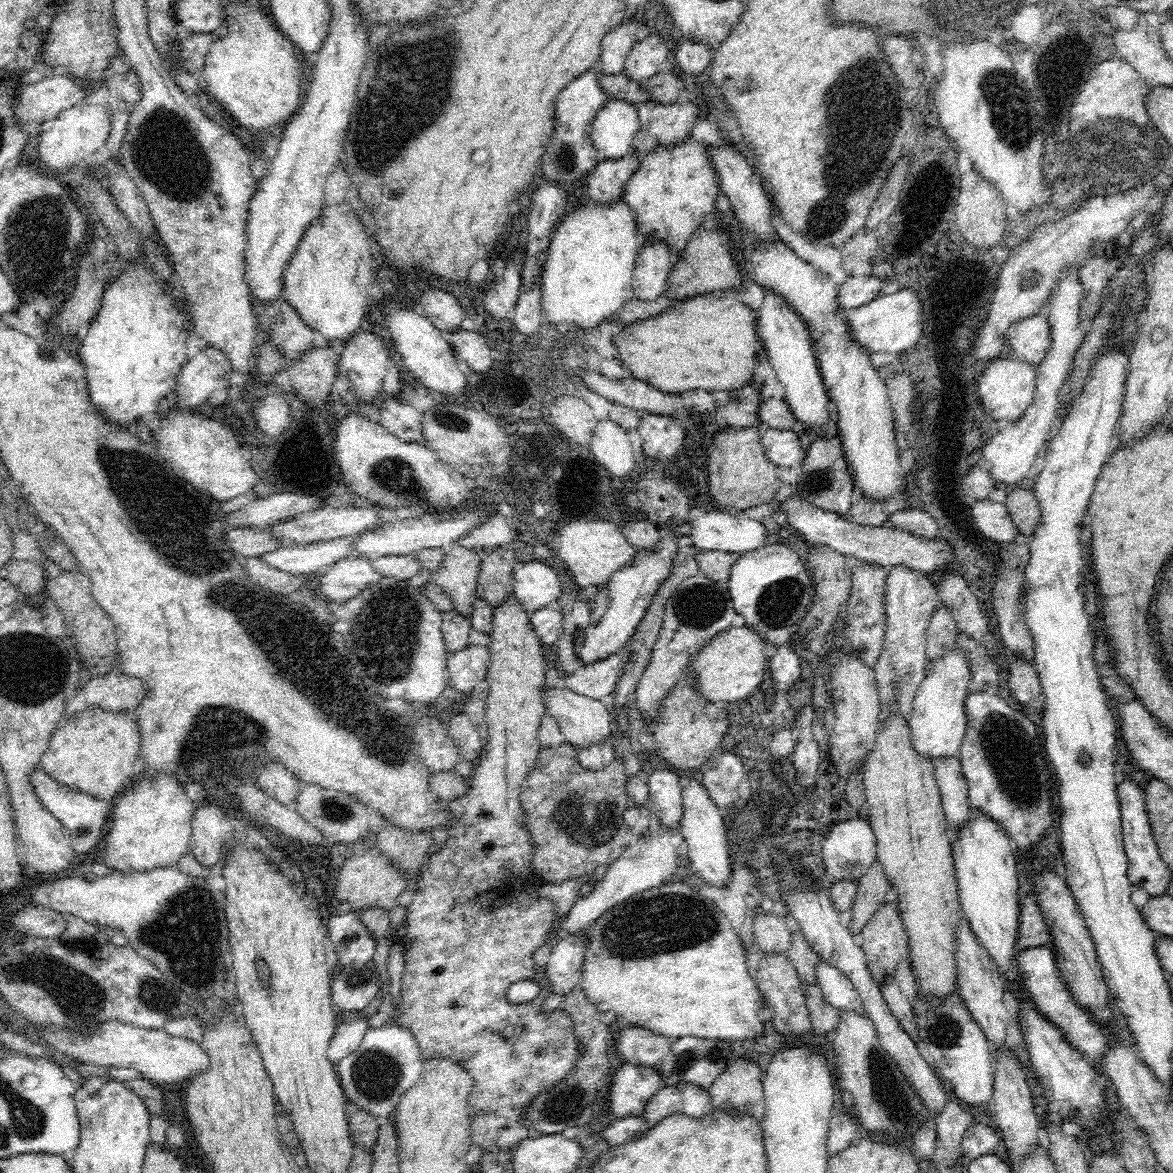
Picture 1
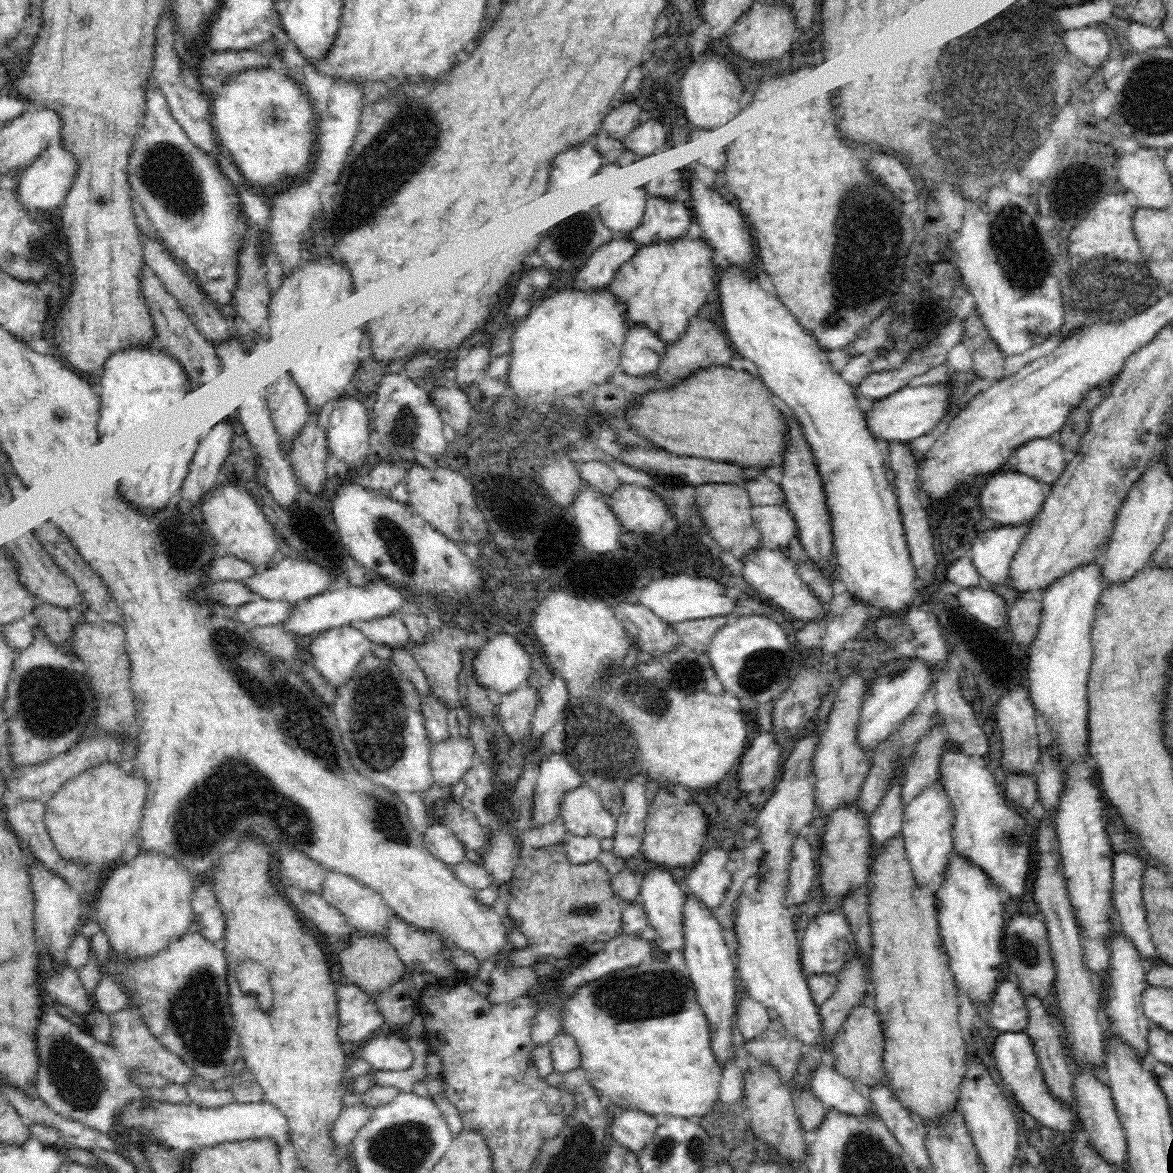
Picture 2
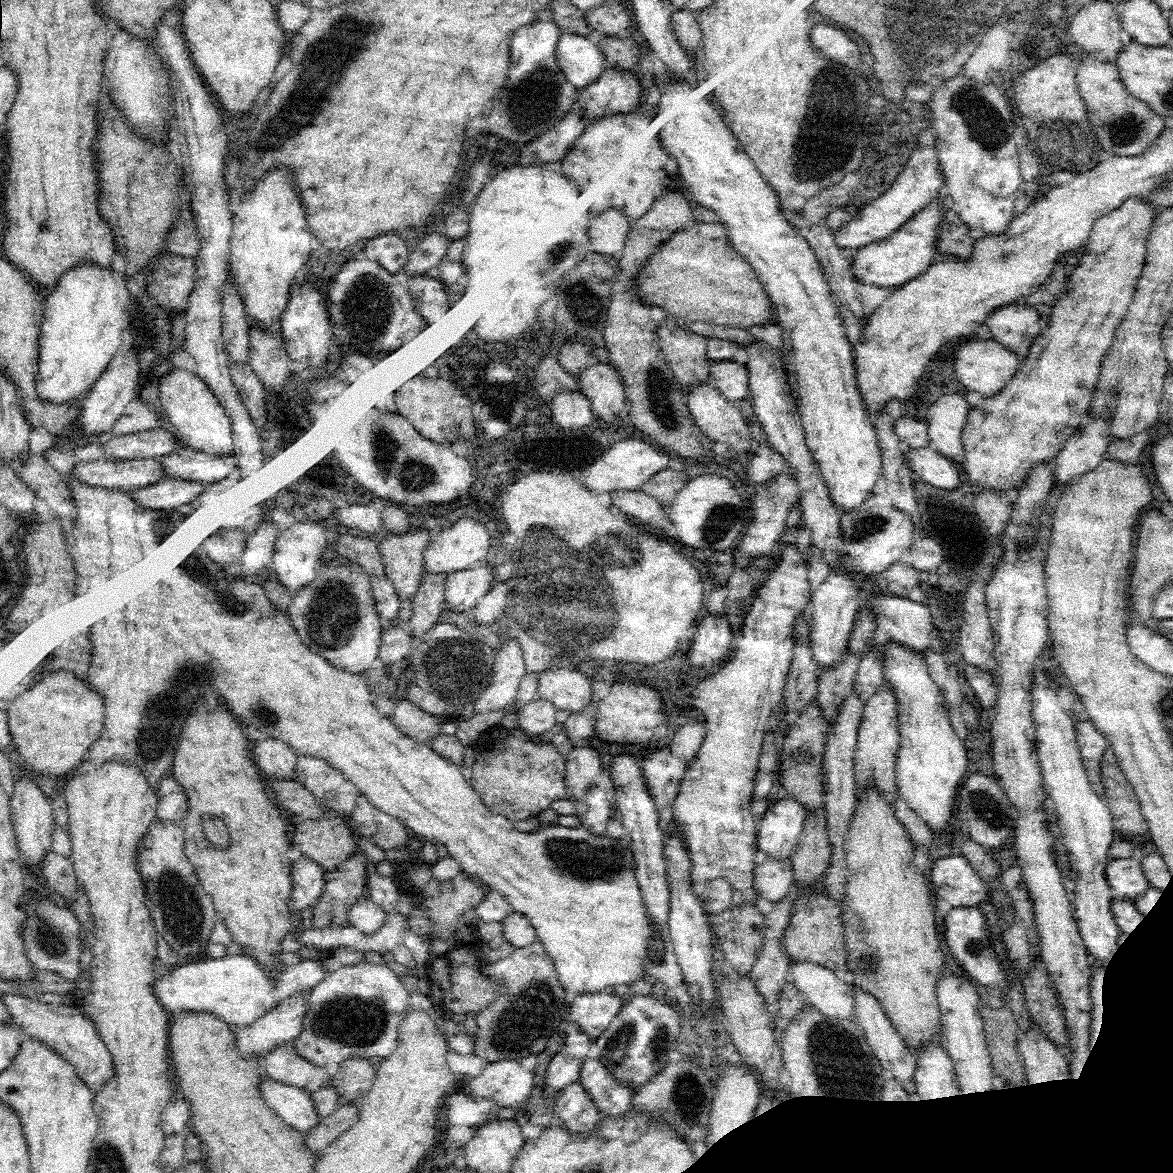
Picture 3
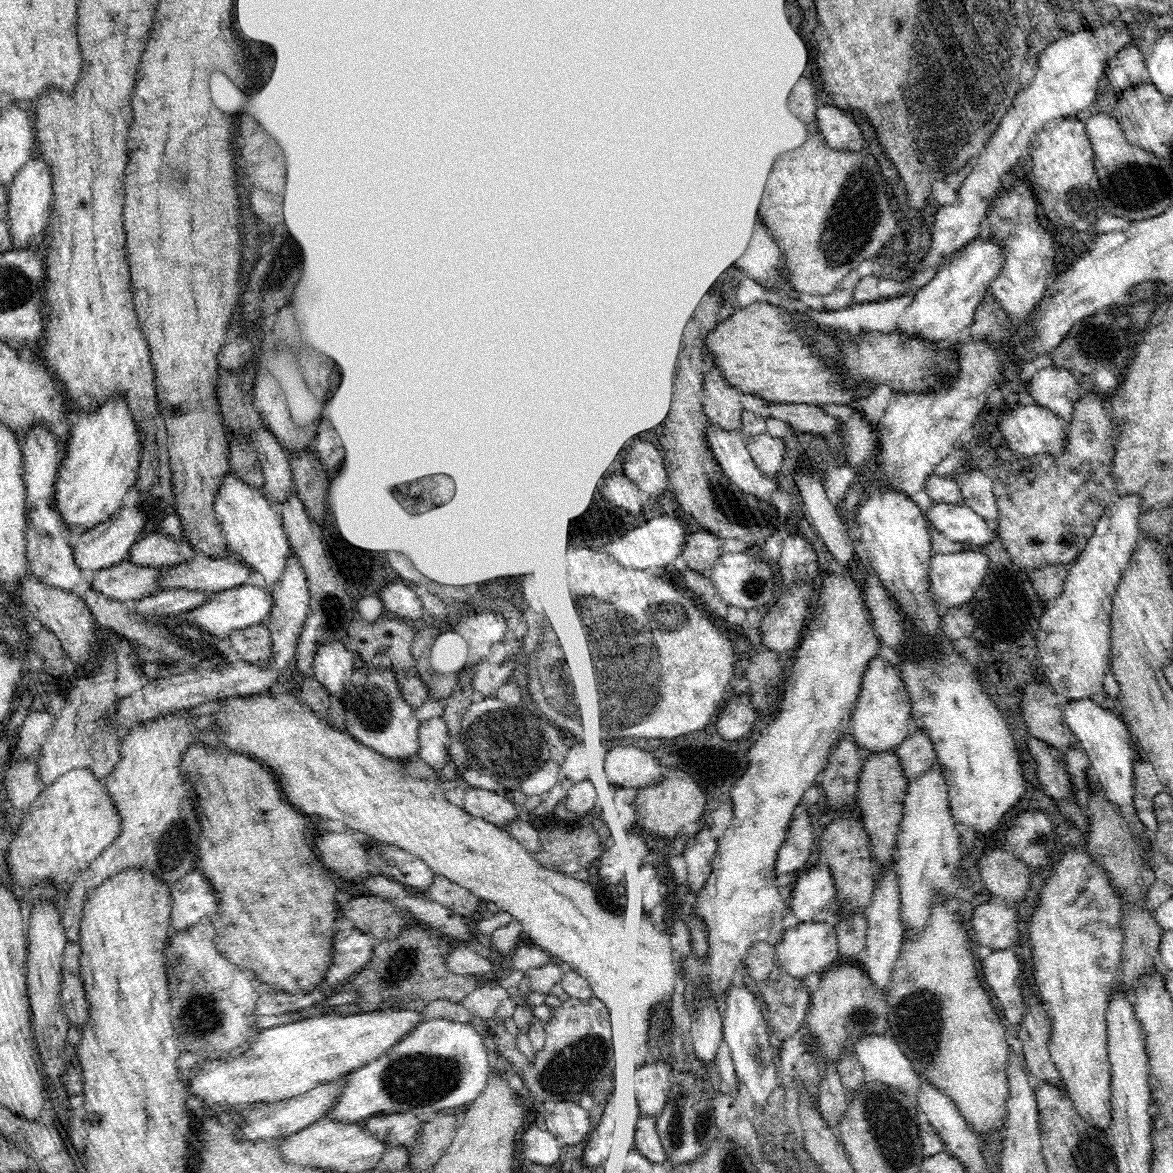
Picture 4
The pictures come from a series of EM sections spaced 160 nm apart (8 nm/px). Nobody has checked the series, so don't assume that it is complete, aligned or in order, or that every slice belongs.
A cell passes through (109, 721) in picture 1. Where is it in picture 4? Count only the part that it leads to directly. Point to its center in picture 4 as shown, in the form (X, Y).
(70, 824)

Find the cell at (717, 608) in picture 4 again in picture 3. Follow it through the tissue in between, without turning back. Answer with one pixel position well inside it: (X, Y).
(639, 503)

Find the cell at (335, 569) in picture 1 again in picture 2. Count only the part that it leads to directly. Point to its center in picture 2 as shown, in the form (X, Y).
(334, 653)

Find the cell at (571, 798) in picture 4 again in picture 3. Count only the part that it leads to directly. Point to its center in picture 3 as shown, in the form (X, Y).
(538, 716)

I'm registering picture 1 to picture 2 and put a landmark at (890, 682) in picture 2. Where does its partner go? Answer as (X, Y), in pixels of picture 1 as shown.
(892, 606)

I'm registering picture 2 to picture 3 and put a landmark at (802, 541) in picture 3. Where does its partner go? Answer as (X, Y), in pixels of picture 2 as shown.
(835, 687)

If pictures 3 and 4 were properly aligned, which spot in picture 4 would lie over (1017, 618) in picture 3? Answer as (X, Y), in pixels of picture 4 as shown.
(1082, 669)

